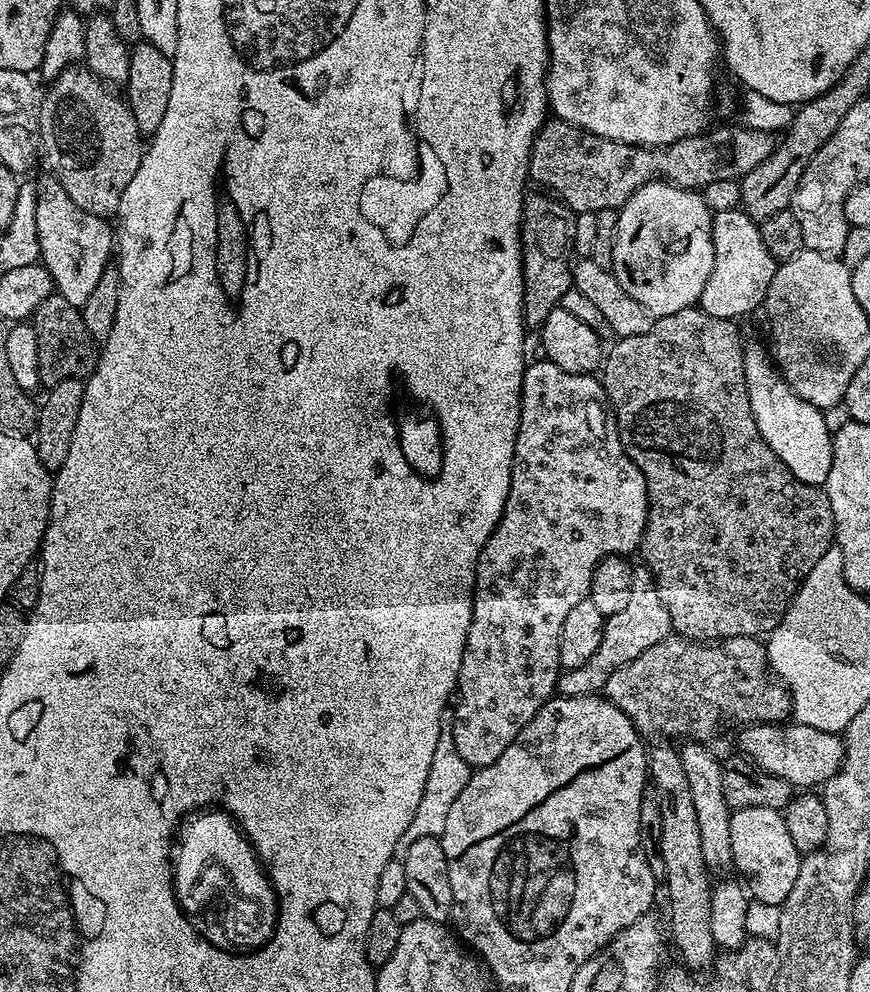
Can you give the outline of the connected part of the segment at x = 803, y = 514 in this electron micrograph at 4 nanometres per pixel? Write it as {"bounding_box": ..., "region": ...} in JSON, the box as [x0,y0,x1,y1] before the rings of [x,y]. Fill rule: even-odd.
{"bounding_box":[602,306,836,642],"region":[[[693,306],[674,314],[655,317],[646,334],[619,337],[609,352],[607,349],[602,360],[604,394],[616,421],[620,441],[634,466],[638,466],[638,470],[642,470],[646,478],[648,521],[638,552],[639,555],[644,555],[643,567],[648,568],[656,579],[656,589],[660,591],[662,602],[670,614],[673,633],[684,636],[687,640],[719,642],[739,636],[760,638],[772,632],[780,625],[786,610],[792,605],[804,573],[814,570],[814,562],[818,562],[818,558],[822,558],[822,554],[826,554],[826,550],[834,544],[836,527],[830,510],[830,498],[824,493],[823,487],[798,482],[798,478],[790,474],[782,458],[778,458],[778,454],[770,450],[766,438],[762,438],[758,430],[758,422],[754,422],[754,410],[750,410],[750,394],[746,390],[746,340],[745,337],[740,337],[740,326],[737,321],[714,318],[714,314],[706,314],[700,307]]]}

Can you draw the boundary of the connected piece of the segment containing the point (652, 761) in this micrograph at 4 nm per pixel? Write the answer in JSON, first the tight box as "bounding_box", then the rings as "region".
{"bounding_box":[648,742,718,970],"region":[[[660,742],[656,749],[651,749],[648,752],[648,775],[650,777],[650,788],[651,791],[656,793],[656,801],[660,804],[660,817],[662,818],[662,830],[660,831],[660,857],[662,862],[665,863],[664,877],[662,884],[668,887],[668,920],[672,923],[672,936],[670,932],[670,940],[676,943],[676,948],[680,951],[683,967],[689,970],[697,970],[696,968],[708,968],[711,969],[714,964],[714,957],[717,955],[718,949],[714,942],[714,934],[710,934],[710,898],[712,897],[712,890],[714,887],[713,881],[708,881],[710,877],[710,869],[704,865],[704,859],[702,858],[702,838],[698,834],[698,818],[694,815],[694,798],[690,795],[690,782],[686,782],[686,770],[682,770],[682,758],[680,757],[679,751],[675,747],[671,748],[671,743]]]}

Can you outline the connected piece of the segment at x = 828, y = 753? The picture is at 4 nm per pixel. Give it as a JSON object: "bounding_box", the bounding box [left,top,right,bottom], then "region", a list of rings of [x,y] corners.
{"bounding_box":[739,722,844,790],"region":[[[752,722],[741,728],[744,729],[740,732],[739,751],[761,772],[774,774],[800,790],[819,789],[844,760],[843,739],[834,732],[814,730],[814,726],[795,722]]]}

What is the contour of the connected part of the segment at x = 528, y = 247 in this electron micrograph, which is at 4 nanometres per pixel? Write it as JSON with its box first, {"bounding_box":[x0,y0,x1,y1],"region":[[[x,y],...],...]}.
{"bounding_box":[520,190,577,328],"region":[[[532,190],[524,198],[524,218],[520,222],[520,253],[524,263],[522,310],[524,327],[543,328],[550,310],[560,307],[562,294],[572,287],[572,266],[576,243],[577,213],[544,190]]]}

